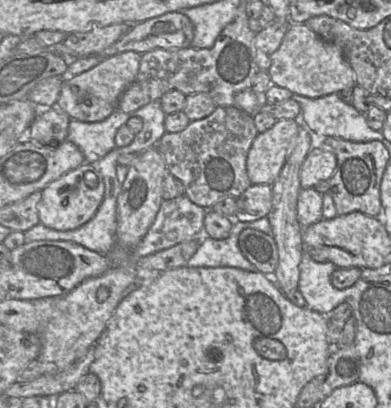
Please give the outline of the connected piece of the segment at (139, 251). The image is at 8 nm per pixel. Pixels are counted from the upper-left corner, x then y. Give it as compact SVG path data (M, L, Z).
M186 195L163 200L153 224L132 255L141 258L185 241L200 239L206 211Z

